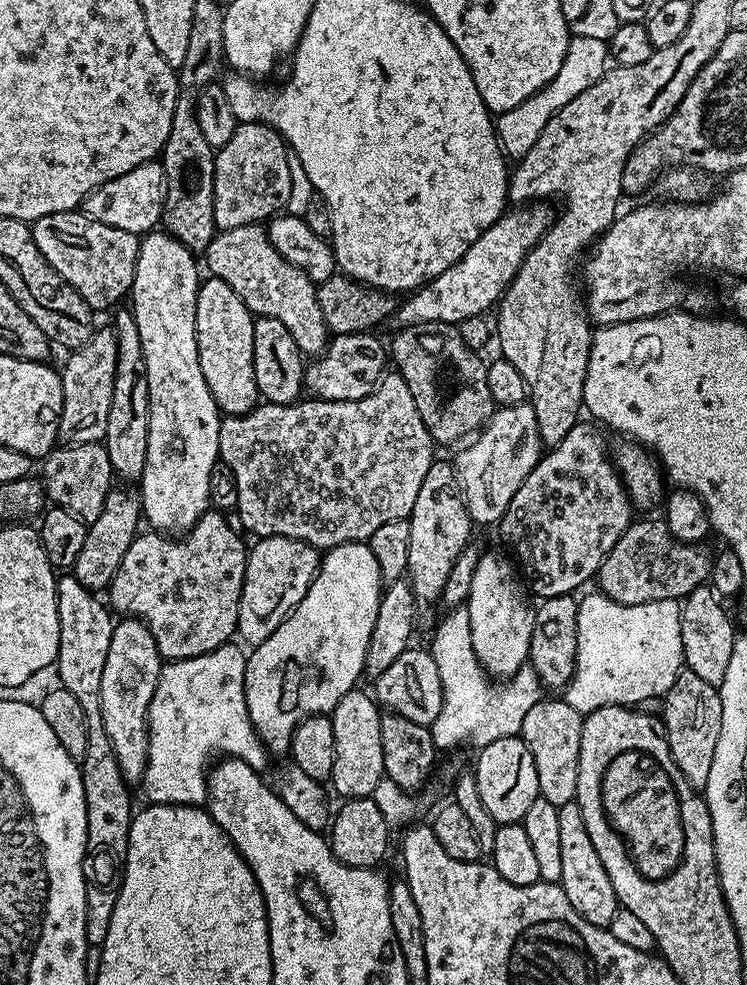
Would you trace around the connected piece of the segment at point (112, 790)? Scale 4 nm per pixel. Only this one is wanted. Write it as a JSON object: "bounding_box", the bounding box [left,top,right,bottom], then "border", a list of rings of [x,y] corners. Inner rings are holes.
{"bounding_box":[54,574,134,946],"border":[[[71,574],[61,575],[56,581],[60,645],[54,672],[60,675],[59,687],[70,690],[70,694],[78,698],[78,703],[86,713],[86,726],[90,734],[82,761],[82,775],[88,823],[84,847],[86,938],[92,946],[103,945],[110,930],[110,918],[114,918],[114,906],[124,881],[124,863],[128,857],[128,839],[134,815],[132,796],[128,793],[129,781],[122,774],[118,758],[110,746],[110,738],[106,738],[106,730],[102,726],[102,666],[106,666],[106,653],[110,651],[114,616],[109,605],[96,596],[99,595],[93,589],[82,586],[82,582],[78,582],[78,578]]]}

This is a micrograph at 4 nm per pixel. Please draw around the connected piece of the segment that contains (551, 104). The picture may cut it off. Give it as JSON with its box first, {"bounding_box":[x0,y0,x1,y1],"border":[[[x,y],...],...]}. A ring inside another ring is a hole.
{"bounding_box":[495,36,610,162],"border":[[[576,36],[569,39],[566,46],[566,58],[562,58],[562,66],[558,74],[540,92],[535,92],[526,102],[514,106],[514,110],[506,110],[495,117],[496,137],[500,139],[500,146],[504,149],[505,157],[518,162],[526,154],[530,154],[530,146],[538,142],[542,130],[546,130],[546,122],[566,106],[582,90],[590,90],[594,82],[598,82],[604,77],[606,69],[610,64],[610,53],[607,43],[603,39],[599,40],[596,36]]]}

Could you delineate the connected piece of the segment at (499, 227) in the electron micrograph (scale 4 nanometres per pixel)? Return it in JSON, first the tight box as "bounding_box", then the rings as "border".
{"bounding_box":[391,202,554,329],"border":[[[532,202],[517,207],[520,208],[517,212],[505,211],[495,224],[491,224],[480,235],[478,242],[474,242],[470,250],[466,250],[466,254],[462,254],[462,258],[450,266],[450,270],[442,270],[438,278],[401,299],[396,312],[391,316],[391,323],[396,323],[397,329],[422,322],[458,325],[466,318],[484,316],[487,308],[495,309],[504,291],[512,285],[512,279],[518,274],[526,254],[551,228],[554,212],[548,206],[544,202]]]}

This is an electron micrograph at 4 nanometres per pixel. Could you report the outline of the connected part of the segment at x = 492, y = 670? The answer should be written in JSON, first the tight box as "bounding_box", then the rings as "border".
{"bounding_box":[466,553,536,678],"border":[[[481,553],[466,601],[470,614],[472,649],[478,662],[492,678],[513,676],[519,668],[529,663],[528,651],[536,617],[530,590],[519,567],[509,555],[502,554]]]}

